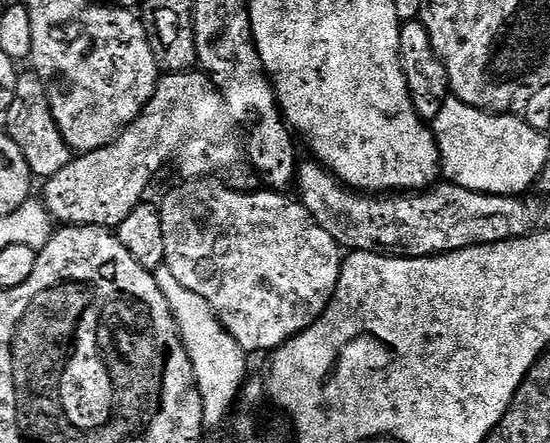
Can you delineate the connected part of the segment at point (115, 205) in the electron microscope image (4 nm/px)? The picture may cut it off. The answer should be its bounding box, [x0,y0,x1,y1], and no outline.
[41,71,224,230]

